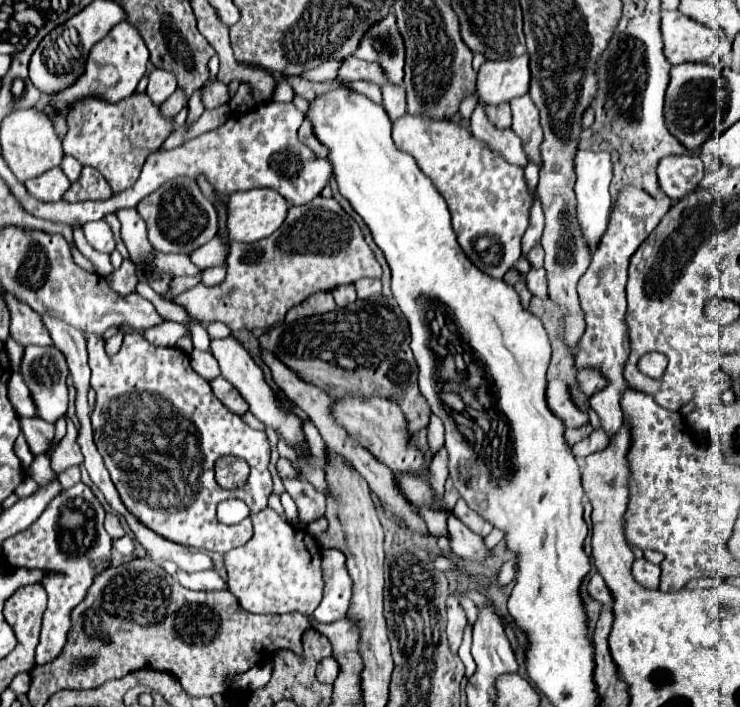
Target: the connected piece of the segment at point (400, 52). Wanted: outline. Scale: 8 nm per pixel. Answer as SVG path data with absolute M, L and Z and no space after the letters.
M388 14L384 20L376 22L362 36L360 46L356 48L352 56L380 64L390 84L402 84L404 64L406 64L406 46L398 30L396 16Z

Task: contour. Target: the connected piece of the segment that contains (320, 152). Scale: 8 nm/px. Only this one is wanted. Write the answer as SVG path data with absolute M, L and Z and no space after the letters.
M308 120L300 126L300 130L298 130L298 138L300 138L300 142L306 144L316 156L326 158L326 150L324 150L324 146L320 146L320 142L316 142L316 136L312 134L312 128L308 126Z

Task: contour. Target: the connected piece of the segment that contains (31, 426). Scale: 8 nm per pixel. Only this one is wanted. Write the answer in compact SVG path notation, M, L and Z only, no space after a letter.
M20 418L20 426L34 456L40 456L50 448L54 440L54 424L48 424L40 418Z

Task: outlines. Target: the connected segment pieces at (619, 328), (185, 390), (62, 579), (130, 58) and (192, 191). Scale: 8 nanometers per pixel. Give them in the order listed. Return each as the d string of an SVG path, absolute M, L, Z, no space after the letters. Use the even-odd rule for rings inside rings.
M628 184L620 190L608 230L592 254L592 262L586 270L586 274L578 282L578 294L580 304L586 318L586 332L578 344L578 354L574 366L594 366L598 368L608 380L608 388L602 392L596 392L590 398L590 406L596 410L602 430L608 434L610 442L616 436L616 430L622 426L622 414L620 414L620 394L624 392L626 380L622 376L624 370L624 358L628 358L628 334L624 334L624 310L626 310L626 280L628 280L628 262L630 256L638 250L638 246L652 234L656 224L662 220L662 216L672 206L672 200L668 196L654 198L648 192L644 192L640 186Z
M140 332L126 334L118 354L112 358L106 356L104 340L100 336L88 336L88 364L92 370L92 388L96 390L96 408L90 416L94 442L126 510L140 518L146 528L176 544L220 554L244 546L252 538L252 514L266 508L272 492L272 478L268 472L270 444L266 432L246 426L240 416L232 414L212 394L208 380L192 370L190 356L186 352L180 348L152 346ZM222 456L236 456L248 462L250 475L242 488L226 490L216 482L214 464ZM228 498L238 498L250 508L250 516L234 526L226 526L216 518L218 502ZM174 502L182 512L184 522L174 522Z
M78 482L76 488L62 490L28 530L4 542L2 556L8 568L26 566L26 568L46 568L60 572L60 576L50 576L42 580L48 592L48 602L42 620L39 643L36 646L36 664L50 662L60 654L70 628L72 606L82 602L88 586L92 584L92 578L108 566L112 538L108 536L102 524L104 524L104 508L100 500L86 484Z
M124 20L124 22L116 24L90 50L84 74L78 78L78 82L74 82L72 86L68 86L68 88L64 88L60 92L44 96L42 102L48 104L60 116L66 116L68 110L74 106L74 104L66 104L66 102L80 102L80 100L96 96L96 98L104 98L104 100L110 100L112 104L116 104L116 102L120 102L120 100L124 100L124 98L134 94L140 78L146 74L148 62L150 62L150 54L148 54L148 48L146 48L142 36L138 34L138 30L132 24L128 24Z
M178 178L176 182L168 182L168 186L162 186L160 190L156 190L156 194L150 194L148 198L140 200L136 210L148 226L150 244L160 252L190 254L218 234L216 208L212 206L210 200L204 198L198 184L188 178Z

